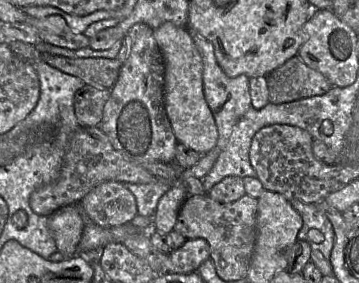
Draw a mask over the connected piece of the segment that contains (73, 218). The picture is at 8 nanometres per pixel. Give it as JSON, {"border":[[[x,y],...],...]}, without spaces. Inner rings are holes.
{"border":[[[77,204],[65,206],[49,216],[48,227],[56,241],[58,252],[65,259],[77,255],[85,223]]]}

